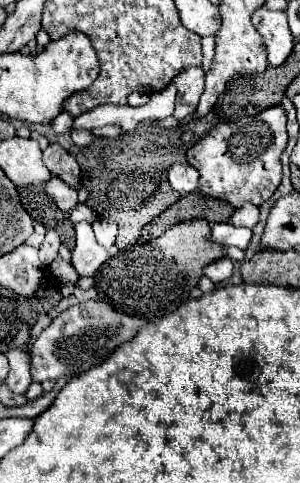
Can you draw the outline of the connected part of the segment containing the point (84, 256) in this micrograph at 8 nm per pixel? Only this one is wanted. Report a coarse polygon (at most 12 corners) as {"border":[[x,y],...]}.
{"border":[[91,223],[75,225],[71,263],[81,277],[95,275],[107,251],[95,241]]}

